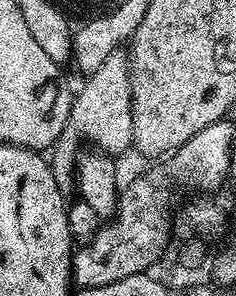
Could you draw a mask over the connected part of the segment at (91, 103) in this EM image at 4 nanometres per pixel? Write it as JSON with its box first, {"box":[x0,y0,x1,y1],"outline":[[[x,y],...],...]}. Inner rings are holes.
{"box":[51,48,133,191],"outline":[[[124,48],[116,49],[111,55],[107,55],[103,67],[99,67],[99,71],[88,74],[84,78],[85,86],[80,90],[76,90],[73,106],[71,107],[71,115],[67,119],[67,123],[61,132],[61,138],[57,140],[57,144],[52,146],[51,166],[53,168],[54,179],[57,180],[57,186],[62,191],[72,190],[75,185],[75,166],[79,156],[80,147],[84,141],[90,141],[90,146],[96,147],[98,150],[104,151],[106,154],[114,155],[120,149],[129,149],[133,143],[133,124],[131,123],[131,83],[129,82],[129,59]]]}

